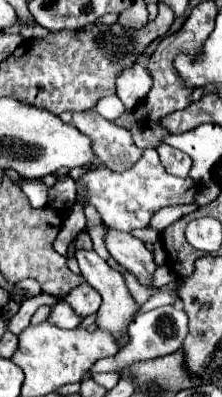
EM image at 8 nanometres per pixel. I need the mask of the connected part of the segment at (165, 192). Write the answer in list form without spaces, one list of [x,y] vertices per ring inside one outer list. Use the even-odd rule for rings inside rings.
[[[145,150],[143,158],[129,170],[111,172],[107,168],[99,168],[93,172],[87,172],[79,178],[83,182],[83,192],[79,192],[83,206],[97,208],[101,220],[117,230],[131,232],[135,228],[149,226],[151,216],[165,208],[165,206],[183,206],[193,204],[197,194],[197,182],[189,176],[173,176],[161,168],[161,160],[157,156],[157,150]]]

